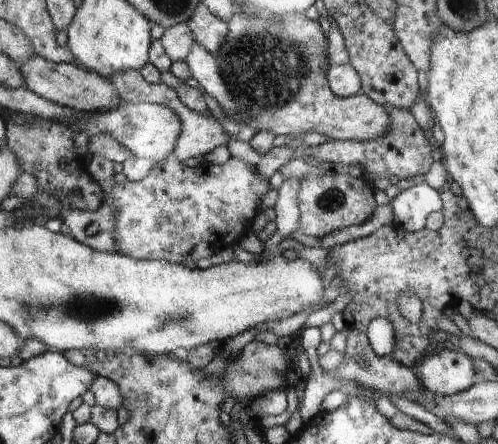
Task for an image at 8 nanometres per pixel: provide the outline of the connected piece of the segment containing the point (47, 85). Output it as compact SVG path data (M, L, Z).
M34 55L20 67L26 88L50 102L70 107L85 114L98 114L118 107L121 99L118 90L107 77L94 70L75 64L56 63Z

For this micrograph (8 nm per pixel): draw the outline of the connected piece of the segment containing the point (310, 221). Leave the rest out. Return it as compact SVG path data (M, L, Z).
M332 168L322 175L304 178L298 190L299 231L322 239L334 230L364 224L370 220L377 207L373 189L362 177L355 178L347 173L338 173Z

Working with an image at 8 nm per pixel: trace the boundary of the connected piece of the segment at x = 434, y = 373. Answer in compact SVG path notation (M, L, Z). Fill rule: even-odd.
M445 349L418 362L415 371L429 392L452 396L472 388L480 378L474 371L473 358L456 350Z

